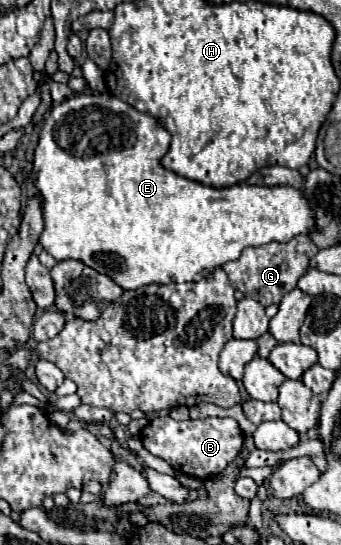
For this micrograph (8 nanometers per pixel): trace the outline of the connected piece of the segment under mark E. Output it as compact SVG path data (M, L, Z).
M76 93L74 97L62 101L60 105L54 105L44 119L42 131L40 131L40 139L38 139L38 147L34 151L34 183L36 189L42 197L44 203L44 231L40 237L42 247L56 259L56 261L64 261L64 259L78 259L84 265L92 267L98 273L108 275L114 283L118 283L122 289L138 289L150 283L184 283L184 281L200 281L202 277L206 277L208 273L212 273L214 269L222 267L228 261L236 261L240 257L240 253L246 247L260 247L266 243L288 243L292 237L296 235L310 235L312 231L316 231L316 221L314 221L314 209L310 207L310 201L304 197L302 189L292 189L288 185L284 187L260 187L260 185L246 185L246 183L238 183L232 187L210 187L210 185L202 185L198 181L180 177L172 171L168 171L166 167L162 167L160 159L166 155L170 147L170 133L160 125L160 121L148 113L140 113L138 109L134 109L132 105L128 105L126 101L118 99L112 93L102 93L102 95L94 95L94 93Z

